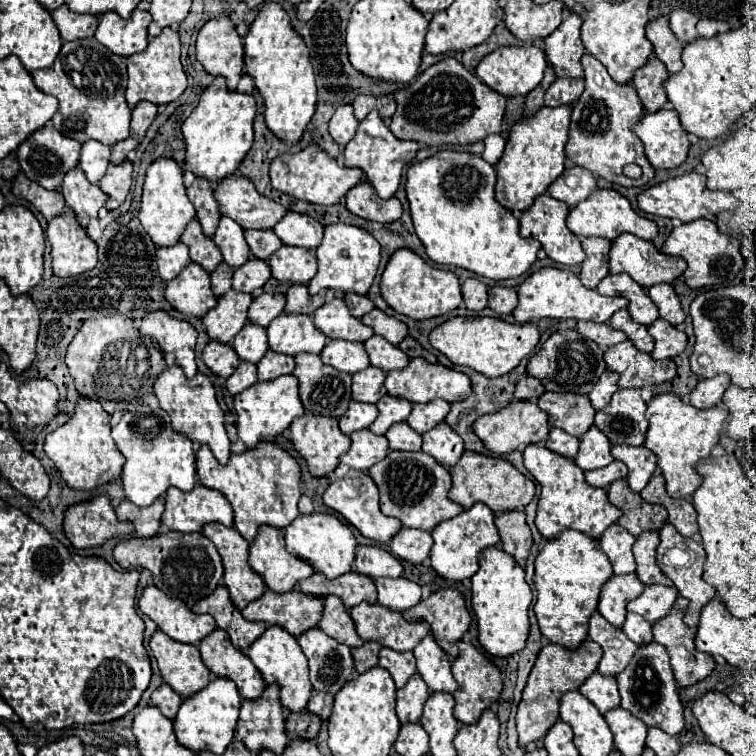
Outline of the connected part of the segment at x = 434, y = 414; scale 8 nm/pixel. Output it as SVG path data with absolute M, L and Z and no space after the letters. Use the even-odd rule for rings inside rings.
M431 400L427 404L413 404L413 412L407 418L407 424L419 432L425 434L427 430L431 430L433 426L441 424L445 420L445 416L449 414L449 404L443 400Z

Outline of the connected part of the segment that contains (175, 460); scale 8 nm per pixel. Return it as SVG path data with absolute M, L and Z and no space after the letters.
M157 410L149 412L127 412L121 416L119 424L113 428L113 440L119 448L119 452L125 456L123 466L123 488L127 498L139 506L151 506L157 498L165 496L165 492L175 486L183 492L189 492L195 488L195 454L193 454L193 442L189 438L183 438L183 434L175 434L171 430L167 412Z

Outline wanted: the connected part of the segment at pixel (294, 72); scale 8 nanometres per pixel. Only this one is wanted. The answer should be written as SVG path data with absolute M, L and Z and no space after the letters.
M265 2L261 6L261 12L257 14L243 42L245 42L243 70L255 80L255 86L263 96L263 104L265 104L263 116L265 116L267 128L283 144L287 146L297 144L315 112L315 100L317 100L315 74L307 58L305 42L291 28L287 12L273 2Z

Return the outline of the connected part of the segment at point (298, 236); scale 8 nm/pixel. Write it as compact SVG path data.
M287 212L273 232L285 246L299 246L307 250L315 250L323 238L323 226L315 222L315 218L297 212Z

